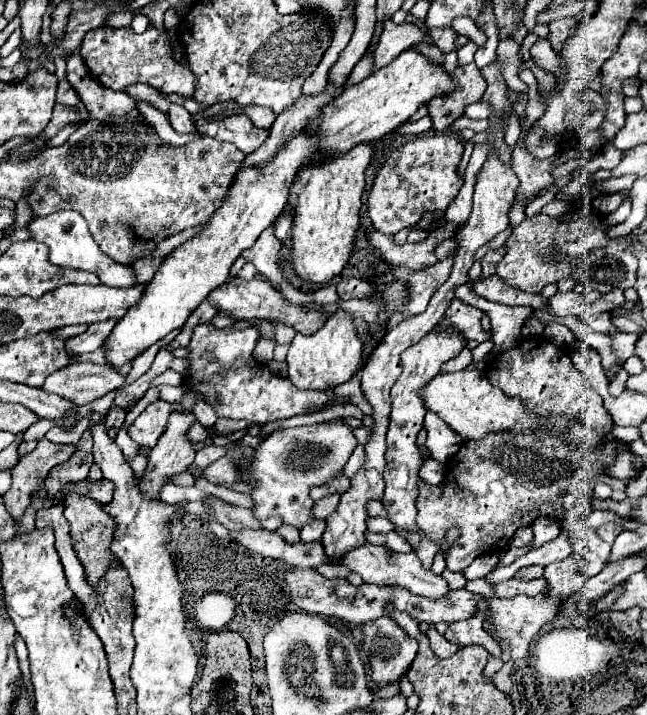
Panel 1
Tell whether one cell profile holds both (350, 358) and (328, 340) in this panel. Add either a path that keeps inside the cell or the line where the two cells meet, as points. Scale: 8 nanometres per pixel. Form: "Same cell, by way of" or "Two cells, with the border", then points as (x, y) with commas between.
Same cell, by way of (345, 359)

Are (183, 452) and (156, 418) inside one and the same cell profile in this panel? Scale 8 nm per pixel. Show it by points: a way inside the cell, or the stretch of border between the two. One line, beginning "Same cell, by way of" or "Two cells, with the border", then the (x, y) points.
Two cells, with the border (150, 450), (153, 449), (155, 445), (157, 445), (158, 440), (161, 438), (161, 435), (165, 432), (171, 413), (174, 413), (175, 411), (187, 411)

